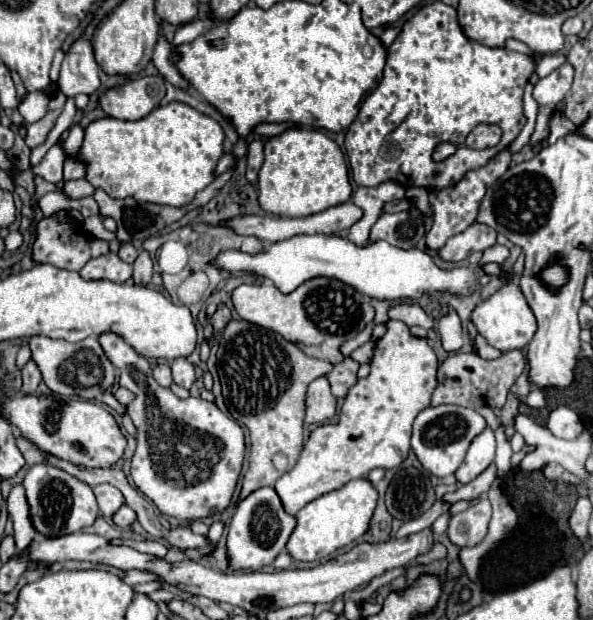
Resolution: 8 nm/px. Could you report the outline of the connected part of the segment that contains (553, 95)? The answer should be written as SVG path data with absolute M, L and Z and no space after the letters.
M564 62L558 70L554 70L552 74L548 74L546 78L536 82L534 98L538 102L538 118L536 118L536 130L532 134L530 144L536 144L538 140L546 138L548 120L550 120L554 108L562 102L562 98L570 90L572 78L574 78L574 68L572 68L572 64Z

